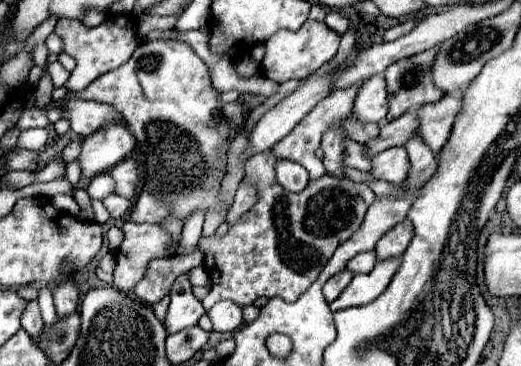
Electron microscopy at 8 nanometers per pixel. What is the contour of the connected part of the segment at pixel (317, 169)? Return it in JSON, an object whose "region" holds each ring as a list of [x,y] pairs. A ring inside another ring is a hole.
{"region":[[[355,84],[353,88],[339,88],[339,90],[333,90],[327,98],[323,98],[295,128],[293,132],[289,132],[285,136],[285,140],[279,140],[275,146],[273,146],[273,154],[279,156],[279,158],[287,158],[287,160],[293,160],[293,162],[299,162],[301,166],[307,168],[309,172],[309,180],[317,180],[325,174],[325,166],[321,160],[315,158],[315,150],[319,148],[319,142],[321,142],[321,136],[323,132],[329,128],[329,126],[337,126],[343,118],[349,116],[349,112],[353,110],[353,100],[357,96],[357,88],[361,88],[361,84]]]}

